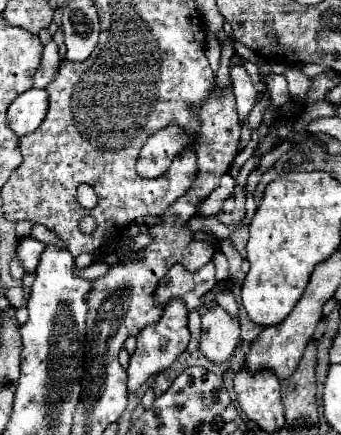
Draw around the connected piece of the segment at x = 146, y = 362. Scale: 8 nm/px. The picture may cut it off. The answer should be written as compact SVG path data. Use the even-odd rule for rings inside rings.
M168 301L166 303L166 313L162 315L162 321L158 321L158 325L150 325L146 329L142 329L142 333L138 333L138 343L136 343L136 351L130 357L130 365L128 365L128 389L136 391L150 375L160 373L164 369L168 369L176 357L188 347L190 341L190 331L188 331L188 309L184 305L184 301Z

